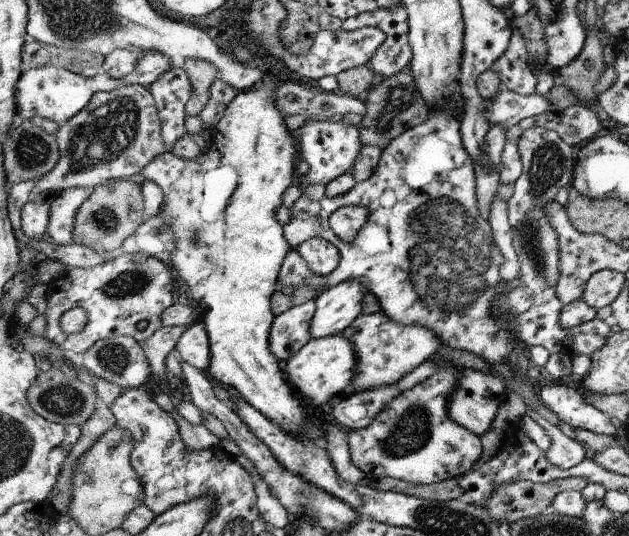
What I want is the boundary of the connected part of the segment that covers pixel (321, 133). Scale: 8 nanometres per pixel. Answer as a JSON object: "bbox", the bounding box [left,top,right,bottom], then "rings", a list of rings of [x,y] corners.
{"bbox":[297,119,363,185],"rings":[[[309,119],[307,124],[297,130],[298,147],[301,157],[307,161],[308,173],[302,179],[304,185],[331,183],[345,173],[351,172],[357,155],[363,146],[359,139],[358,127],[343,121],[332,123]]]}

